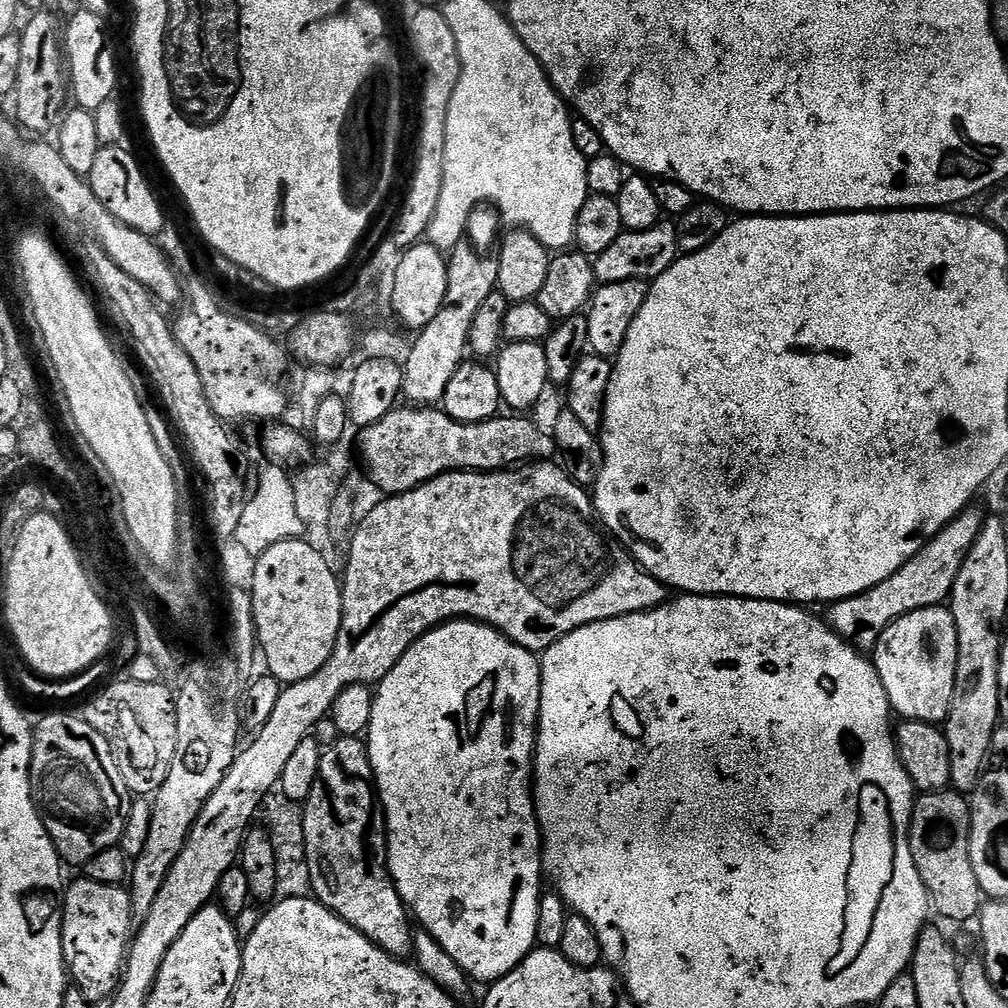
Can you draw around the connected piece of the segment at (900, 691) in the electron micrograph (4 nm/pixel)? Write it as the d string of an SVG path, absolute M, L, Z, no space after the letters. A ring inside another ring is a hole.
M941 606L939 608L927 608L926 610L914 610L914 614L906 614L902 618L898 618L881 634L880 640L876 643L874 663L878 674L882 678L882 686L886 690L888 700L892 704L892 711L897 717L903 718L904 720L917 720L918 722L935 724L937 726L943 725L950 714L950 702L954 698L954 678L956 677L956 667L958 666L958 630L954 626L951 607Z

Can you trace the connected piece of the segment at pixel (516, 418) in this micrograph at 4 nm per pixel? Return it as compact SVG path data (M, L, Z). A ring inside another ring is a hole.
M397 406L386 418L363 429L360 435L360 452L364 455L363 467L368 479L376 483L388 496L401 496L445 472L499 472L529 462L544 462L556 452L556 441L524 414L497 414L486 422L463 424L450 418L436 406Z

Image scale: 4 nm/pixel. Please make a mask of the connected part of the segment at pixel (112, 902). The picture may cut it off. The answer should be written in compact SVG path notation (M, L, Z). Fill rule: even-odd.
M81 878L67 885L62 914L64 966L71 983L93 1006L111 1001L120 986L124 962L133 935L134 917L129 889Z

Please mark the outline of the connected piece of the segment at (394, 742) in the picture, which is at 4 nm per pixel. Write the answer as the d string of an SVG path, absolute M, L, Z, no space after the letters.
M449 620L431 628L425 636L413 642L412 648L398 658L394 670L390 670L390 674L386 674L386 678L382 678L374 688L366 743L380 807L384 809L388 833L388 872L400 899L410 909L411 915L420 919L419 927L431 934L434 942L458 964L469 981L500 980L513 972L537 947L538 906L542 895L542 837L534 803L534 757L539 717L540 661L537 653L527 652L513 640L507 640L496 628L479 624L476 620Z

